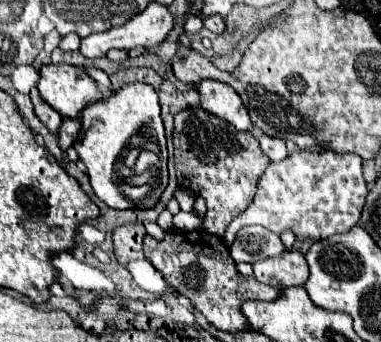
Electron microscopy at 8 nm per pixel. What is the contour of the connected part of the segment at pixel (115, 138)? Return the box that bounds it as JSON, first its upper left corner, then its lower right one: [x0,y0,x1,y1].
[74,84,168,210]

